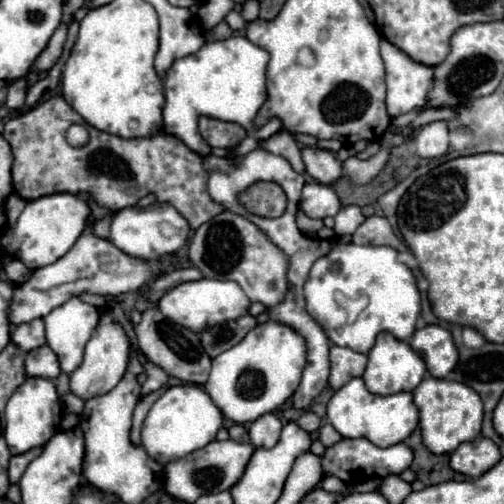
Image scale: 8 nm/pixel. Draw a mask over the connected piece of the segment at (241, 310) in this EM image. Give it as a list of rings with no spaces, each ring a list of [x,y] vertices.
[[[201,278],[195,282],[183,282],[183,284],[175,286],[159,300],[157,306],[175,324],[189,328],[191,332],[201,332],[201,330],[209,328],[209,324],[221,324],[225,320],[237,320],[237,318],[245,316],[249,312],[251,300],[245,296],[245,292],[241,292],[239,284]]]

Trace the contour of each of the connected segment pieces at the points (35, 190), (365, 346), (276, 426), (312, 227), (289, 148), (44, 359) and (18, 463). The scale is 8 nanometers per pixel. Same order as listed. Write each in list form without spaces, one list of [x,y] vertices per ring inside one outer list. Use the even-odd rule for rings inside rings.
[[[53,96],[29,112],[11,118],[5,128],[15,158],[11,168],[13,188],[25,200],[35,200],[55,192],[89,192],[97,204],[117,212],[135,206],[135,202],[147,194],[155,194],[159,202],[173,204],[193,230],[223,212],[223,206],[213,202],[207,192],[207,172],[203,170],[201,156],[165,132],[129,140],[101,132],[87,124],[63,96]],[[71,124],[83,124],[89,130],[91,140],[85,146],[73,148],[67,144],[65,132]]]
[[[335,246],[327,256],[313,264],[303,292],[307,300],[307,312],[325,330],[327,338],[337,346],[347,346],[361,354],[367,354],[369,348],[373,348],[373,340],[379,332],[389,332],[397,336],[397,340],[409,340],[415,332],[415,322],[421,310],[415,278],[411,270],[399,262],[397,250],[389,246]],[[337,292],[347,296],[359,296],[359,292],[365,292],[369,296],[369,306],[359,312],[355,322],[347,324],[347,314],[335,300]]]
[[[265,414],[265,416],[259,416],[251,428],[249,428],[249,438],[253,442],[255,448],[273,448],[279,440],[279,434],[281,434],[281,420],[275,416],[275,414]]]
[[[301,210],[297,212],[297,226],[301,232],[305,234],[313,234],[313,232],[319,232],[323,228],[323,220],[313,220],[309,216],[305,216]]]
[[[279,130],[277,134],[273,134],[271,138],[267,138],[263,144],[261,144],[267,152],[273,152],[273,154],[281,154],[283,158],[287,158],[293,166],[295,172],[305,172],[305,166],[303,166],[303,160],[301,160],[301,148],[299,144],[295,142],[293,134],[289,134],[287,130]]]
[[[45,344],[27,352],[25,356],[25,374],[27,376],[41,376],[41,378],[57,378],[61,374],[59,362],[55,352]]]
[[[33,448],[33,450],[29,450],[29,452],[21,454],[21,456],[13,456],[11,462],[9,462],[9,482],[11,482],[11,484],[17,484],[19,478],[21,478],[21,474],[25,472],[27,464],[29,464],[33,458],[37,458],[41,452],[43,452],[43,448]]]

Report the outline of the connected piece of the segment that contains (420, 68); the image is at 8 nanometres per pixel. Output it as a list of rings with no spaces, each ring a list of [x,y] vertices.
[[[381,38],[381,58],[387,70],[385,82],[389,116],[395,118],[423,106],[429,90],[433,88],[433,68],[413,62],[385,38]]]

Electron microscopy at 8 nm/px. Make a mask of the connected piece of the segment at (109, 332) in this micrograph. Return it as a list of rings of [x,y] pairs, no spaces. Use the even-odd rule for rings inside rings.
[[[103,314],[97,328],[95,328],[95,334],[91,336],[91,340],[85,346],[83,364],[71,374],[71,392],[83,400],[89,400],[89,398],[95,398],[95,396],[101,396],[101,394],[113,390],[125,374],[127,362],[129,362],[129,338],[127,338],[127,334],[121,328],[121,324],[113,322],[111,314]]]

